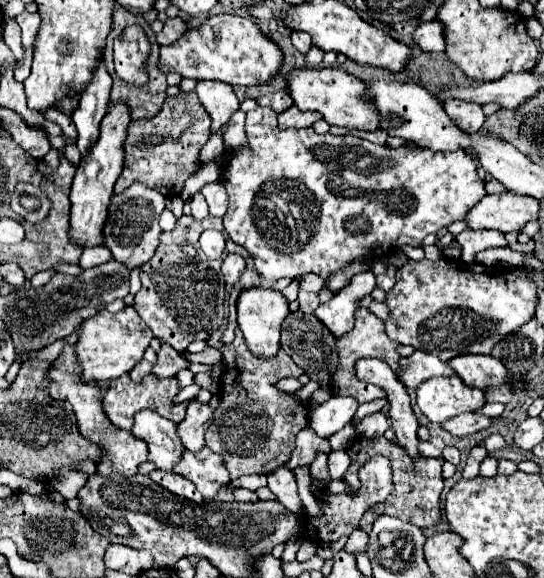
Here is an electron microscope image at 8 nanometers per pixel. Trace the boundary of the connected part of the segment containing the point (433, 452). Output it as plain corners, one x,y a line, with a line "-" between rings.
420,440
418,444
418,452
421,457
441,458
442,451
427,441

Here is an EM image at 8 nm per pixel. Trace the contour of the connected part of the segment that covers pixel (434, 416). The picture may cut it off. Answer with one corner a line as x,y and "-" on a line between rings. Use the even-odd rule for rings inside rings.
458,376
430,378
416,388
416,404
430,422
444,422
462,412
474,412
486,404
484,392
468,388

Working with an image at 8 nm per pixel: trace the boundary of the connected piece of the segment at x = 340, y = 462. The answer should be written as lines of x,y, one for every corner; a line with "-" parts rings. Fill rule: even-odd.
344,450
330,452
330,456
328,456
328,476
330,476
330,480
342,480
348,466
350,466
350,458

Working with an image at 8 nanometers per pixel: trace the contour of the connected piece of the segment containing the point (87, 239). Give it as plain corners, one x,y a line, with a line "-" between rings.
110,106
104,120
100,122
100,136
98,140
90,146
88,154
82,158
78,164
74,182
72,182
72,192
70,192
70,202
72,202
72,238
80,242
82,246
100,246
104,244
100,230
104,228
104,218
106,218
106,208
112,198
114,184
120,176
122,162
124,162
124,152
122,152
122,142
126,138
128,130
128,106

